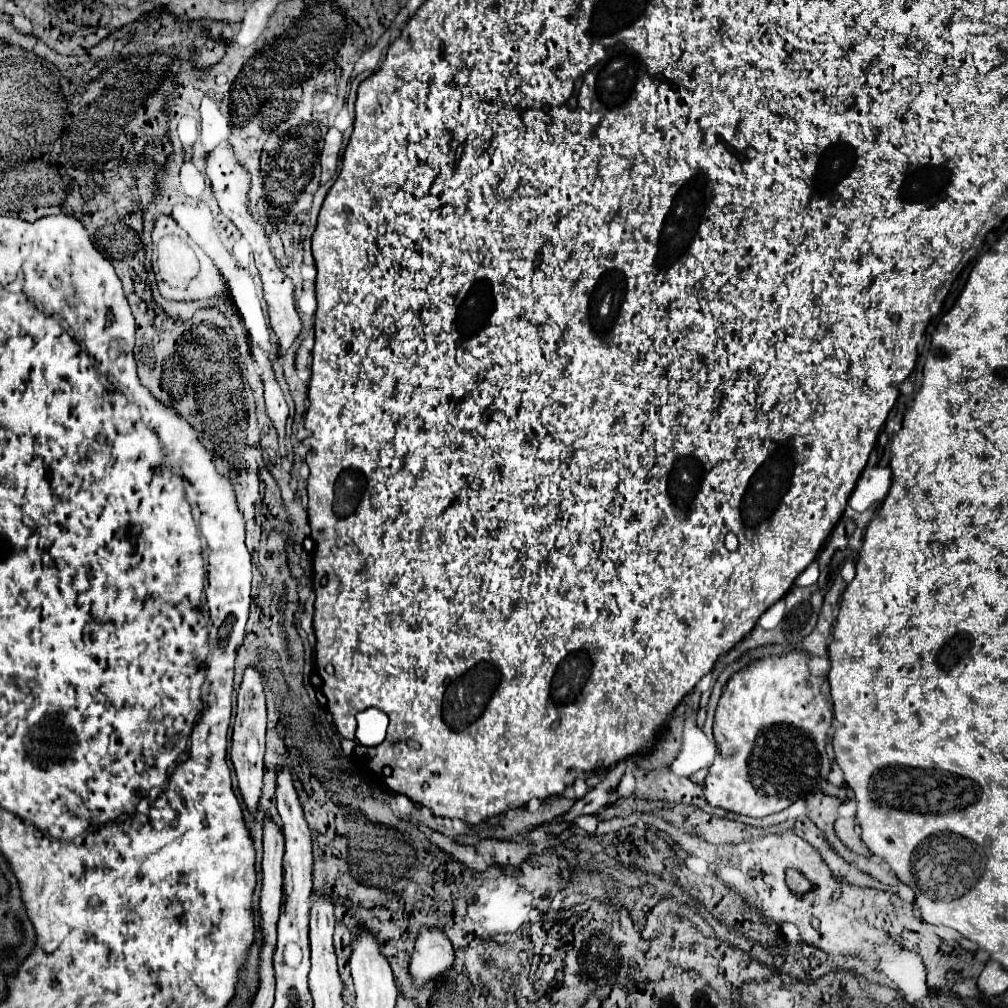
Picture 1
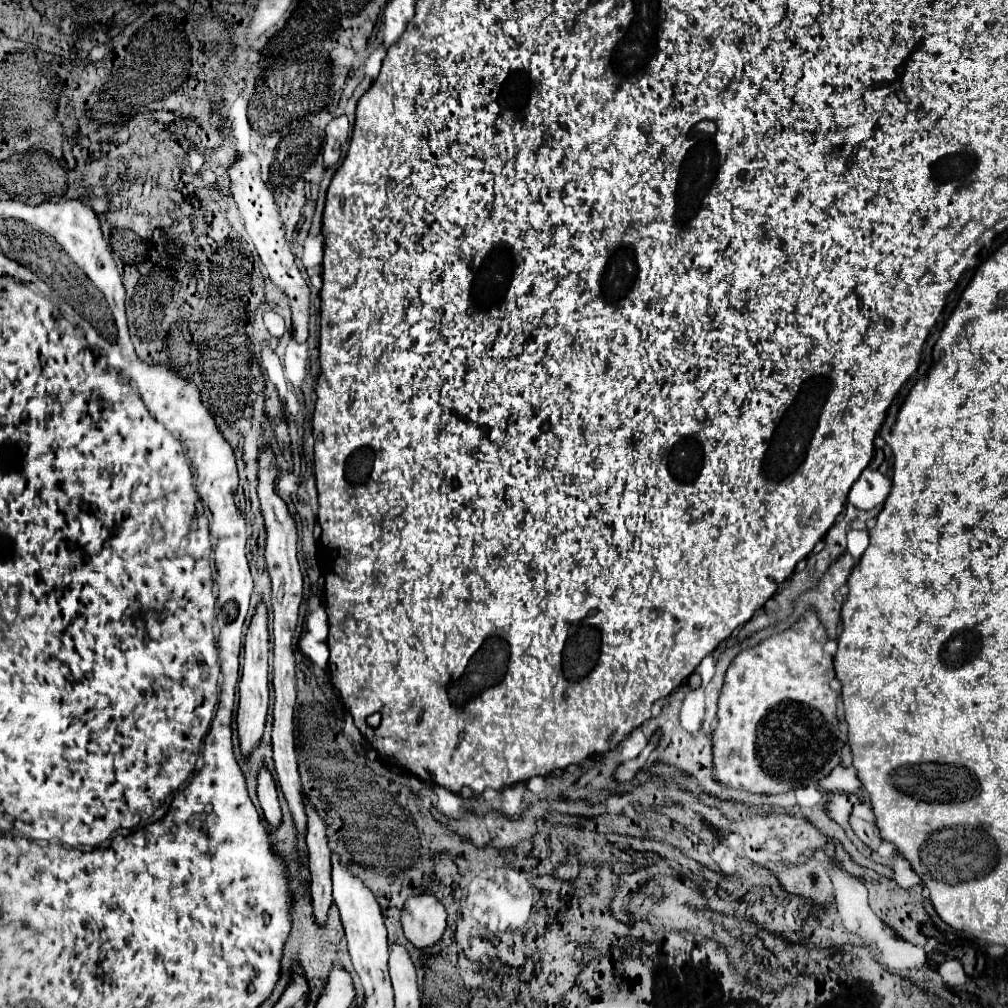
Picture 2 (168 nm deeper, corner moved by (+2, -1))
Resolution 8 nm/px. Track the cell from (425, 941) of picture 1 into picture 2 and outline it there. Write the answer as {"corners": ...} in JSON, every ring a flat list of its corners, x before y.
{"corners":[[432,895,412,897,402,911,402,927,416,949,434,947,446,931,446,911]]}

